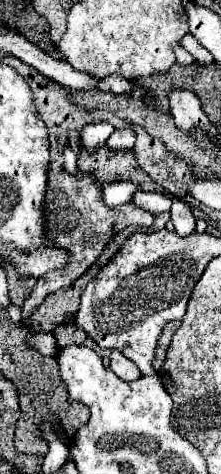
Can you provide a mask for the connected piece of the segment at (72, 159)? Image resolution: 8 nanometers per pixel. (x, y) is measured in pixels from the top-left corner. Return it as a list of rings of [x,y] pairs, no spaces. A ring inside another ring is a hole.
[[[67,146],[67,148],[63,150],[63,156],[65,156],[63,168],[65,168],[69,174],[77,174],[77,154],[71,150],[71,146]]]

